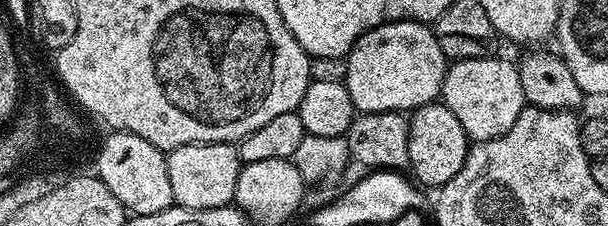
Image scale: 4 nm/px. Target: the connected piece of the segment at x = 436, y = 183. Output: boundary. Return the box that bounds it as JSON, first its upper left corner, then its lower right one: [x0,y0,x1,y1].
[409,102,468,190]

